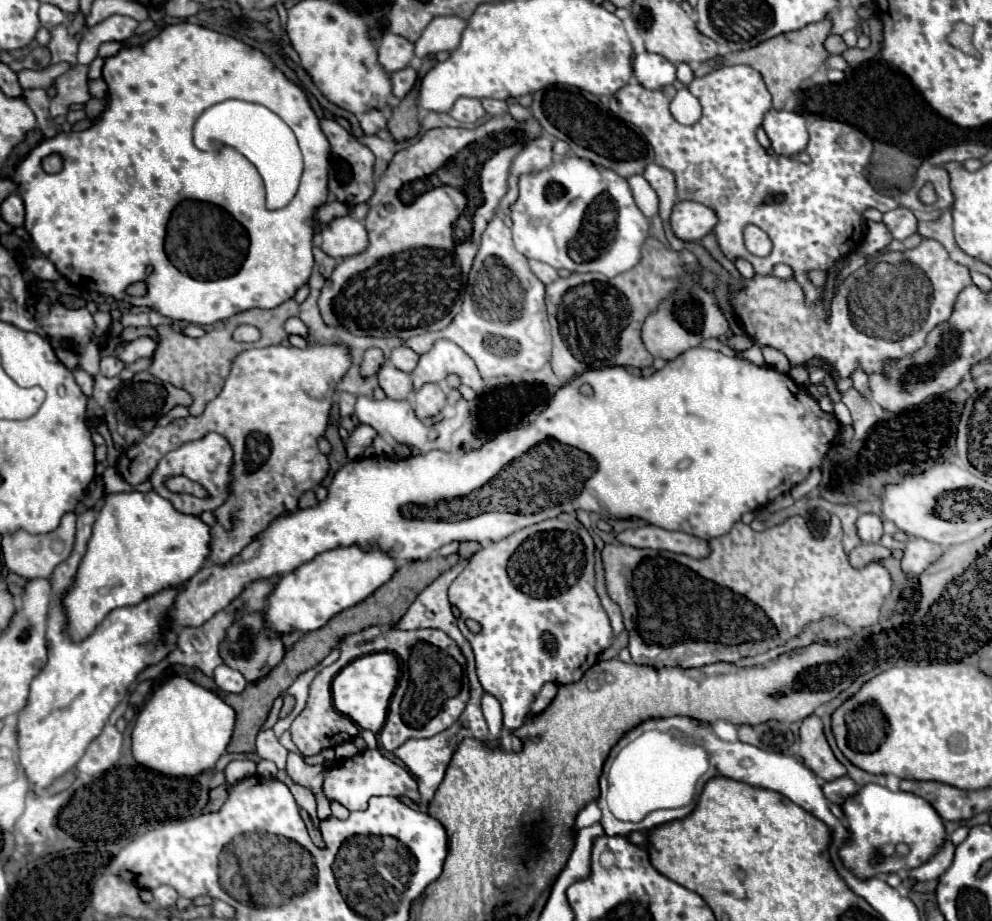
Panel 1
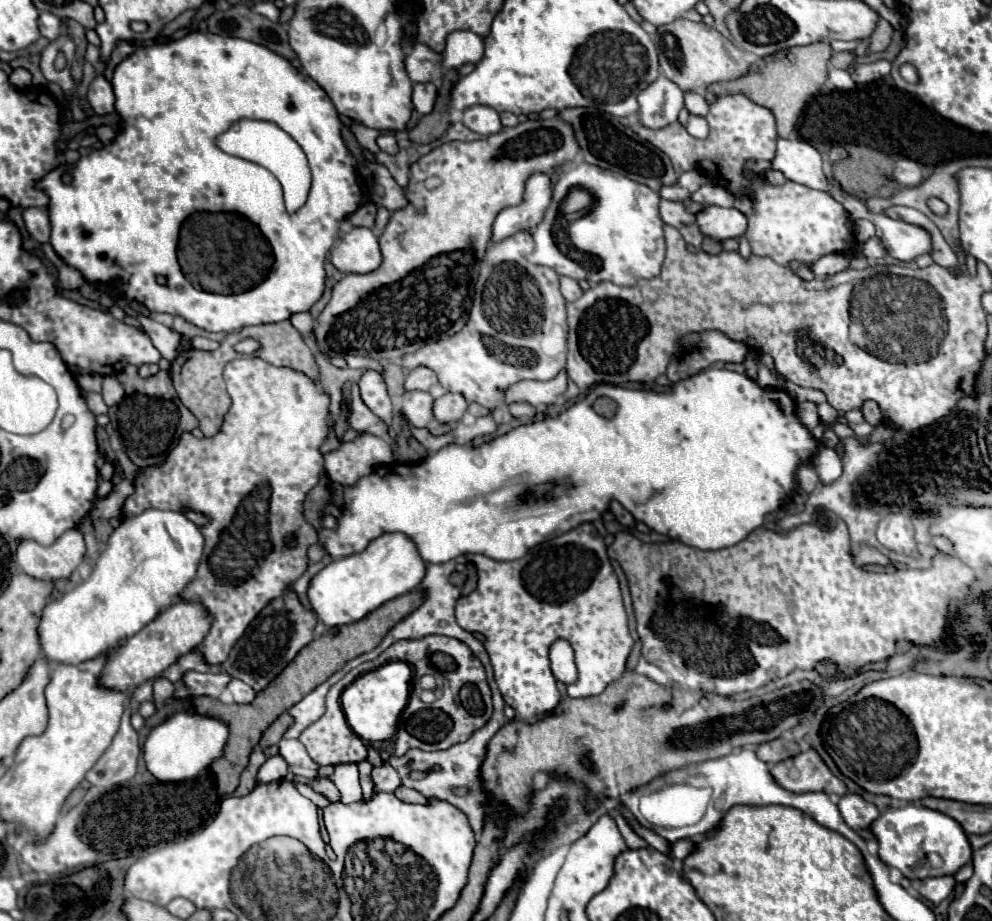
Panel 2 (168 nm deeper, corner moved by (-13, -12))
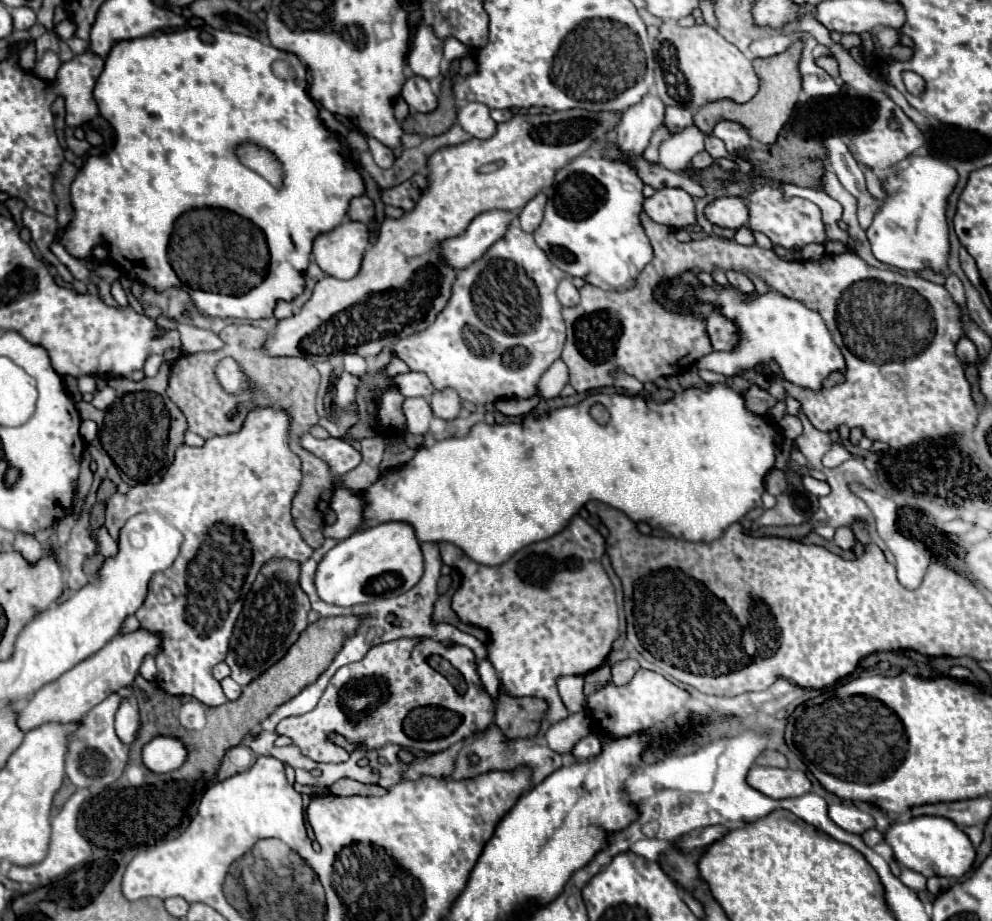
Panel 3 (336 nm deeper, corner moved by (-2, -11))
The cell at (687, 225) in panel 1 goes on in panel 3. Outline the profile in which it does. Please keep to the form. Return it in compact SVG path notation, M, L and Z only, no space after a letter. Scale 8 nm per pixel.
M718 197L706 207L706 217L714 225L740 229L748 223L748 205L744 197Z

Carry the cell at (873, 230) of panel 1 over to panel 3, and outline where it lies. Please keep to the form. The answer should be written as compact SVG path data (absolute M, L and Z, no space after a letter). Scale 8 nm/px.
M912 155L906 167L894 167L882 179L882 189L888 197L876 211L872 225L866 229L874 257L904 271L930 269L934 273L944 273L950 253L946 207L956 183L958 171L932 155Z

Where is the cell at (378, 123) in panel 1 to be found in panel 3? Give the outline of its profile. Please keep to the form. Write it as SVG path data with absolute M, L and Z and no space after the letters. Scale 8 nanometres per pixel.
M368 139L368 145L370 145L370 153L376 161L378 167L382 169L390 169L394 165L394 155L392 155L392 149L388 149L386 145L378 143L376 139Z

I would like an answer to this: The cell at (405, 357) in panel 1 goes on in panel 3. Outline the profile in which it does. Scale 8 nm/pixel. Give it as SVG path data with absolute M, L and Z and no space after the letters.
M404 373L404 375L396 375L392 379L392 385L404 395L404 397L424 397L430 399L430 395L434 393L434 387L430 383L430 379L424 373Z

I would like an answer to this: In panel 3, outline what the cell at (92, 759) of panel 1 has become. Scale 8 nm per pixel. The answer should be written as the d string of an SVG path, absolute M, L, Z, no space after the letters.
M112 693L102 703L98 703L94 709L90 709L82 721L80 727L68 737L68 751L66 751L66 775L68 779L78 787L106 787L114 783L126 767L128 761L128 747L118 739L114 731L114 715L118 711L120 695Z

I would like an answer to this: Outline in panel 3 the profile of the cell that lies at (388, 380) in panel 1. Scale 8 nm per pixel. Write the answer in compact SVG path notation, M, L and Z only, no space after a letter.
M418 397L418 399L406 399L404 401L404 413L408 419L408 431L414 435L426 435L430 421L432 421L432 409L428 405L426 399Z

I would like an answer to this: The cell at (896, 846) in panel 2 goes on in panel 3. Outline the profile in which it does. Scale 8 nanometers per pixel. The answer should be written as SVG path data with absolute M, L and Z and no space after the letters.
M914 817L906 823L892 823L886 833L886 843L894 849L894 857L902 867L918 871L926 877L954 877L960 879L966 875L976 859L974 845L970 843L968 835L950 819L944 817Z

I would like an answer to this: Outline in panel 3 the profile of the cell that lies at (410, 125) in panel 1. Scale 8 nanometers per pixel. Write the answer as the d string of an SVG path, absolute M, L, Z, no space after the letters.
M450 83L444 85L440 93L440 105L432 113L410 113L402 127L406 133L424 133L424 135L442 135L446 133L456 121L456 101L450 89Z

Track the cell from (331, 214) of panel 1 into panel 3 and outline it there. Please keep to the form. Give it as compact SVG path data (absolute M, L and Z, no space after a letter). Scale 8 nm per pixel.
M360 195L360 197L354 197L350 201L350 211L348 211L350 219L354 221L360 221L360 223L368 223L372 217L374 217L374 203L370 197L366 195Z

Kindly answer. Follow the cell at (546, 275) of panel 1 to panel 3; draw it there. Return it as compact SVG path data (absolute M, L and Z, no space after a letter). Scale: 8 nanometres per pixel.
M564 279L558 285L558 299L564 307L574 307L580 303L580 295L578 295L578 289L572 285L572 279Z

